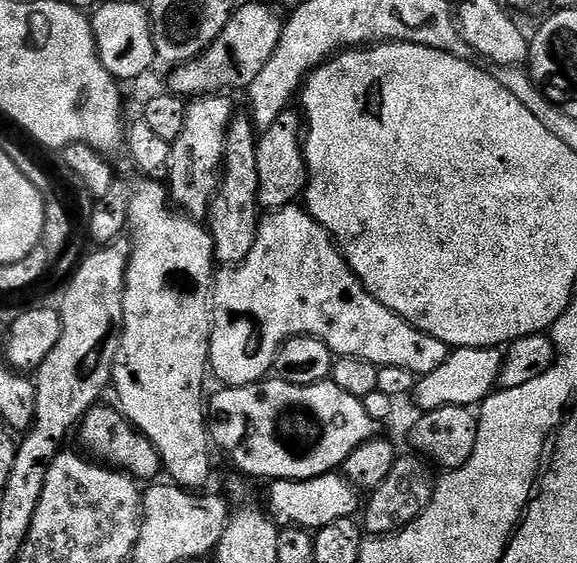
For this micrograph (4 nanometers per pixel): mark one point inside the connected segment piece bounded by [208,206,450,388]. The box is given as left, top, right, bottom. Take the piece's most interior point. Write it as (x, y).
(295, 282)

